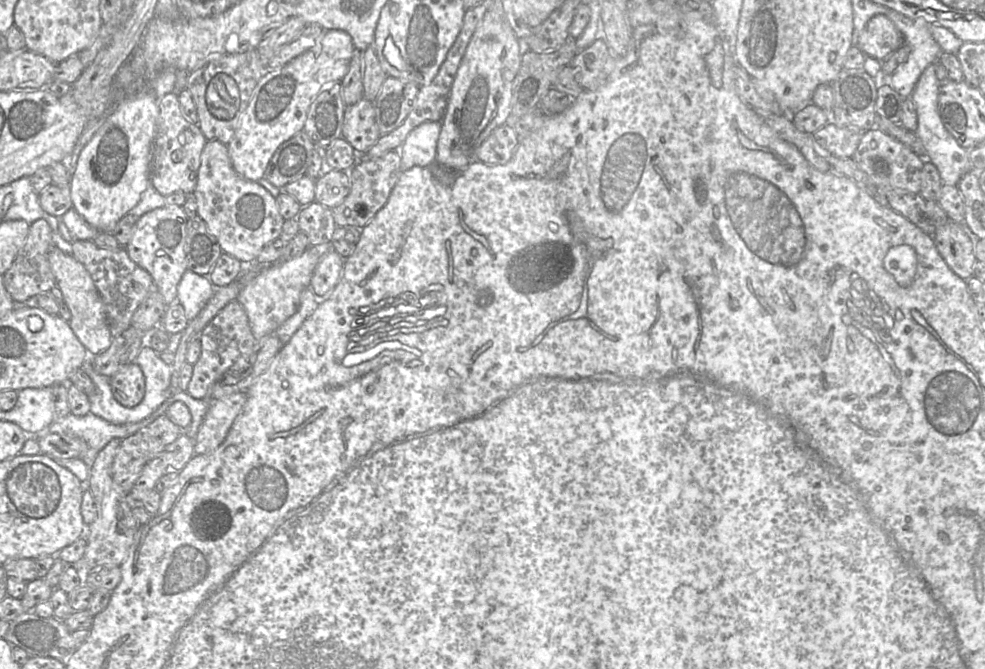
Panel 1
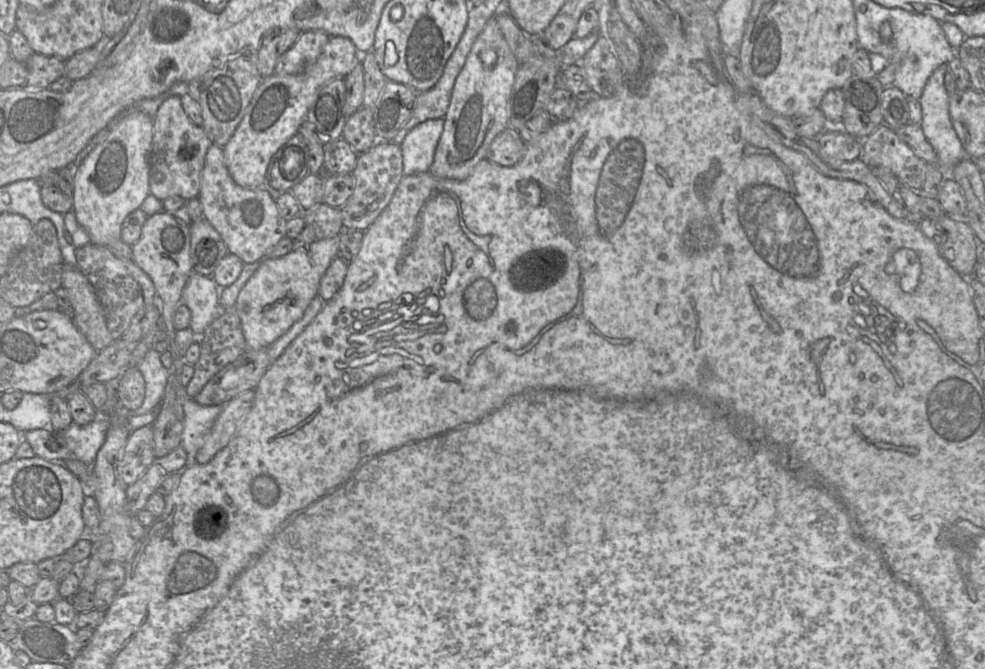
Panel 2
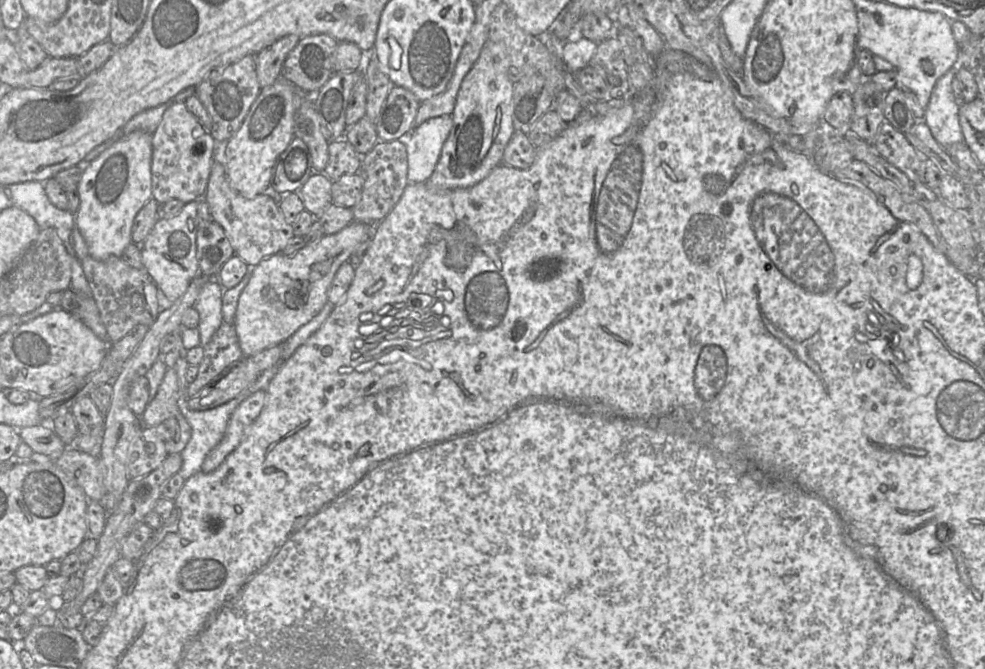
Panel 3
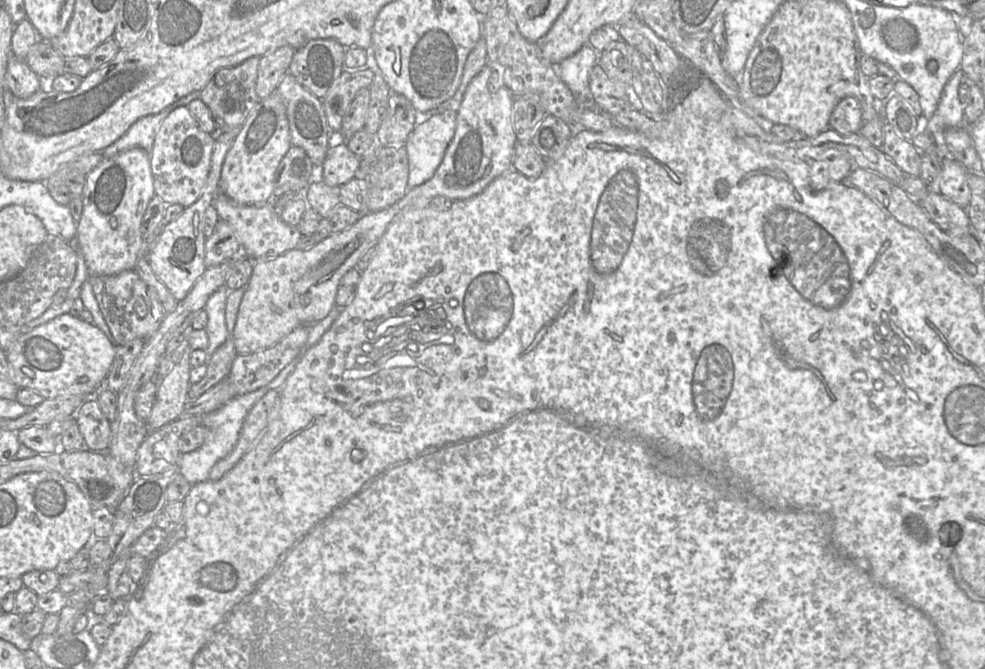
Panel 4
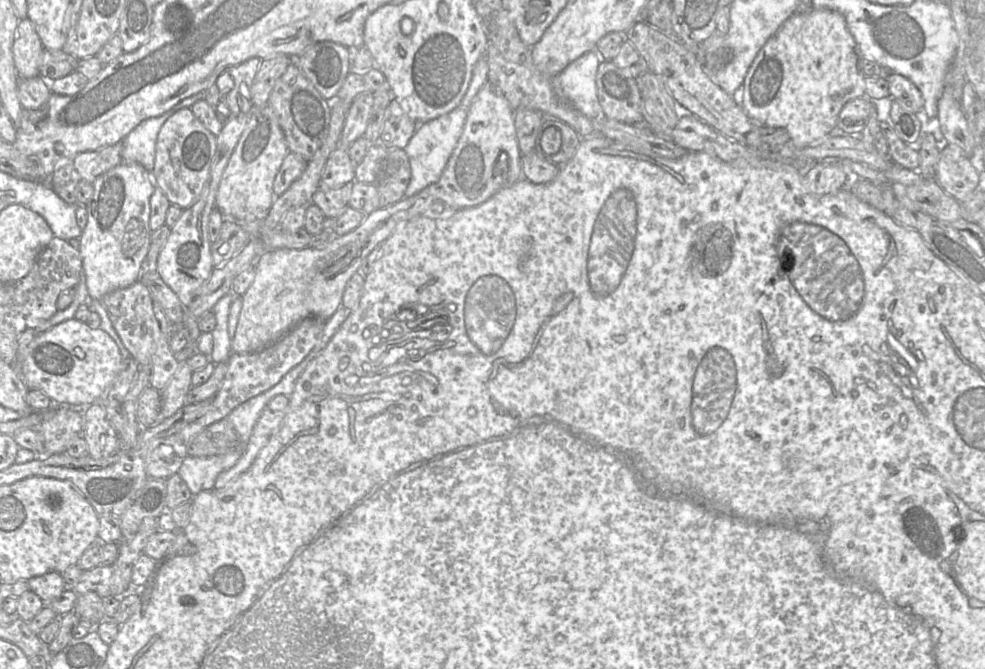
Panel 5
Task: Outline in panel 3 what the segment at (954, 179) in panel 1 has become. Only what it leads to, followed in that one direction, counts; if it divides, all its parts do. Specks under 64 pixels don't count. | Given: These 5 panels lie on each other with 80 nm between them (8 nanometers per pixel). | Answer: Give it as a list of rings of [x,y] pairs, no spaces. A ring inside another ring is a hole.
[[[957,62],[941,76],[931,93],[923,120],[935,140],[947,150],[952,144],[964,141],[959,123],[959,104],[956,101],[952,80],[959,70]]]

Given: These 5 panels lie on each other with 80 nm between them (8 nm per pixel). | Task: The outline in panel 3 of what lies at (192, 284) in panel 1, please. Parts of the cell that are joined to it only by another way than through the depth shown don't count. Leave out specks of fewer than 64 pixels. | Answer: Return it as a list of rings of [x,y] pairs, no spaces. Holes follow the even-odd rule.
[[[209,277],[209,279],[203,285],[193,306],[200,317],[197,329],[202,347],[205,347],[209,343],[214,333],[223,323],[222,295],[224,288],[215,277]]]

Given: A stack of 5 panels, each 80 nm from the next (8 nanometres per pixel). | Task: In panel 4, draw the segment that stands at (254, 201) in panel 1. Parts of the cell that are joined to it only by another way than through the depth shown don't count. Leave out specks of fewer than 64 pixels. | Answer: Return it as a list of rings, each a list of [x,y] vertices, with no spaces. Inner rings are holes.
[[[219,191],[212,205],[217,211],[219,219],[233,229],[242,246],[242,253],[248,259],[277,257],[294,250],[302,236],[296,227],[286,224],[281,219],[279,212],[270,203],[251,206],[239,205]]]

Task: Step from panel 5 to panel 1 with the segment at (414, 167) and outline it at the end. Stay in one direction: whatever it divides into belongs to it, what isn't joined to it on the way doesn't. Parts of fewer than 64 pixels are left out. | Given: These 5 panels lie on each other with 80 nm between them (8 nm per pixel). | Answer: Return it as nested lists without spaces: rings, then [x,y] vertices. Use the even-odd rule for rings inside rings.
[[[425,121],[415,127],[399,148],[402,172],[415,166],[428,166],[436,161],[441,121]]]

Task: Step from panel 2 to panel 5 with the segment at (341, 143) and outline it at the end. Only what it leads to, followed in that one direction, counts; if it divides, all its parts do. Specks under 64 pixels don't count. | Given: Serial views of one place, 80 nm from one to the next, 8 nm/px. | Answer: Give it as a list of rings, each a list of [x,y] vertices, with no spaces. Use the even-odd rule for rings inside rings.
[[[339,146],[330,155],[322,172],[321,186],[326,189],[338,189],[355,181],[356,165],[347,149]]]

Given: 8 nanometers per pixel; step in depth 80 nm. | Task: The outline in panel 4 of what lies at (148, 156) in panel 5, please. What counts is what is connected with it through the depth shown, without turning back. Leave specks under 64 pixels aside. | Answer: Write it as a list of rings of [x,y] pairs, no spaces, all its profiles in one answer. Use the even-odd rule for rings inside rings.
[[[200,91],[191,92],[161,112],[140,118],[124,135],[100,153],[102,153],[104,158],[111,157],[132,148],[142,148],[148,153],[151,153],[156,134],[164,119],[176,108],[188,106],[193,100],[200,98],[200,95]]]

